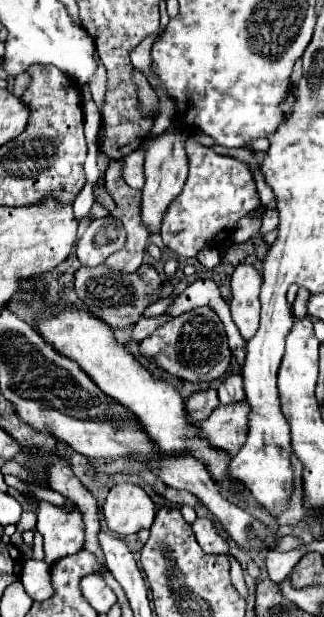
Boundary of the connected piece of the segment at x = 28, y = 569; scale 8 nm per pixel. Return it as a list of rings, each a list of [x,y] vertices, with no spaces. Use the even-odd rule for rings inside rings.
[[[27,559],[25,565],[23,565],[21,583],[25,585],[25,591],[27,591],[35,601],[45,601],[47,597],[53,595],[49,565],[47,565],[45,561]]]

